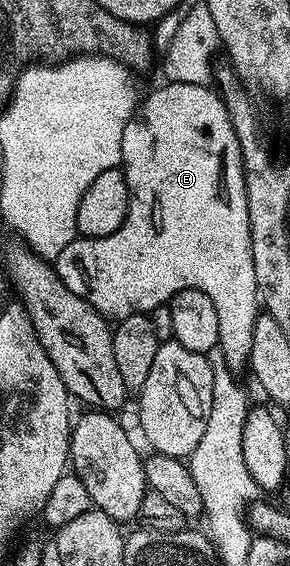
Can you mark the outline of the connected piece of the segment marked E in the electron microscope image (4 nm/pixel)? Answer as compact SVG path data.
M173 81L171 83L164 83L161 89L156 89L148 98L139 102L138 108L132 117L126 123L126 131L122 131L122 155L120 156L122 162L122 168L124 171L124 178L128 184L128 214L126 219L122 223L122 227L118 227L118 231L114 231L110 235L105 237L86 237L83 239L77 239L72 241L63 251L54 258L54 268L57 275L62 279L62 283L70 291L74 291L74 295L78 295L83 301L89 301L98 312L104 316L105 319L119 319L122 317L129 317L135 313L151 314L155 310L161 308L162 303L171 301L172 296L178 291L186 291L187 289L197 289L202 291L202 295L207 295L210 299L210 303L214 303L214 311L218 311L218 339L220 340L218 346L219 356L224 358L224 362L227 363L229 369L233 371L243 370L248 364L248 356L250 355L250 342L253 334L254 323L258 316L258 294L256 292L256 280L254 279L254 255L252 254L252 244L250 243L250 221L248 215L248 204L246 203L246 187L244 186L244 164L242 163L242 155L240 154L240 144L236 138L236 132L234 127L230 123L230 115L226 111L224 101L221 99L219 92L215 88L208 85L191 85L190 83L178 83Z

